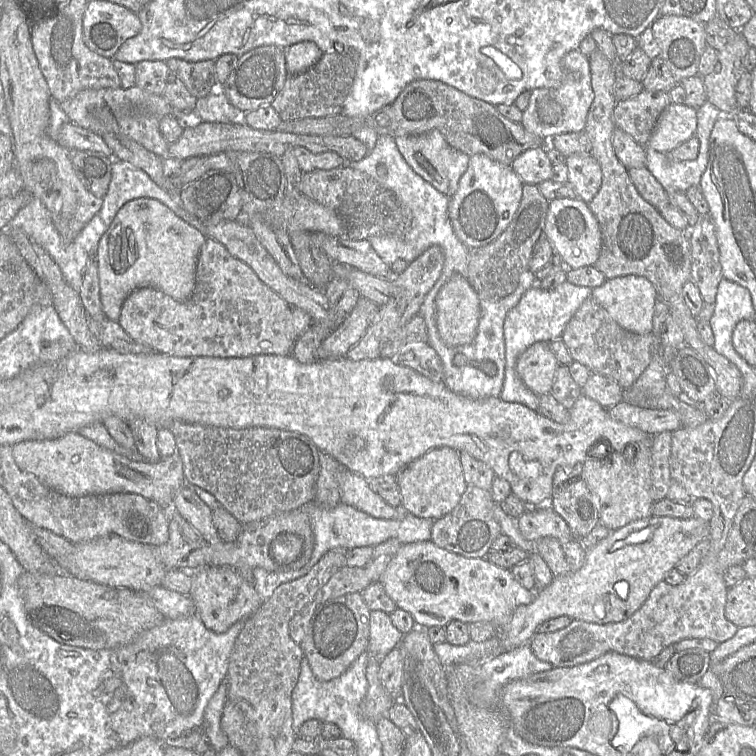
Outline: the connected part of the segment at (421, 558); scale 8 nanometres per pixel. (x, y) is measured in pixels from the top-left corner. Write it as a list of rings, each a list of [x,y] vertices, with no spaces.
[[[417,541],[402,544],[396,555],[386,566],[380,580],[387,595],[396,606],[409,612],[416,626],[445,627],[453,620],[467,624],[487,621],[502,630],[509,622],[514,611],[521,605],[530,604],[535,598],[535,591],[520,585],[511,570],[494,565],[485,558],[467,558],[440,548],[432,541]]]

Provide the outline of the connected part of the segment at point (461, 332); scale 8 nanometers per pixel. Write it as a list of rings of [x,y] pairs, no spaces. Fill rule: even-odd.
[[[456,273],[441,287],[435,299],[440,337],[449,346],[473,342],[480,317],[480,298],[467,278]]]

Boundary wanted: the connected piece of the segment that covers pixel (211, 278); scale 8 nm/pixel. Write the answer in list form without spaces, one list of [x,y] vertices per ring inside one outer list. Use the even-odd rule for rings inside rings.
[[[206,238],[196,264],[195,288],[186,301],[177,301],[161,290],[142,287],[123,302],[119,325],[135,341],[153,351],[175,357],[245,358],[255,355],[292,355],[298,338],[290,306],[266,286],[244,262],[232,256],[224,245]]]

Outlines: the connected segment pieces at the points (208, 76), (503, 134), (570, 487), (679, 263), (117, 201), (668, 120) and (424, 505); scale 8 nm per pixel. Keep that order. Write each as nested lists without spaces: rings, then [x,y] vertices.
[[[171,58],[166,61],[166,64],[171,73],[176,74],[197,99],[206,97],[218,86],[214,60],[190,62]]]
[[[429,79],[410,82],[392,103],[371,115],[348,117],[337,114],[282,121],[277,131],[307,135],[350,136],[362,128],[371,128],[378,135],[390,135],[393,138],[420,135],[436,129],[453,148],[469,156],[484,154],[503,166],[511,166],[512,162],[524,151],[546,143],[539,136],[527,132],[521,124],[502,116],[496,106],[469,96],[441,81]]]
[[[583,464],[556,469],[549,505],[570,528],[574,539],[587,536],[599,524],[599,501],[583,478]]]
[[[596,49],[590,56],[591,85],[594,100],[588,111],[584,132],[591,143],[591,155],[598,161],[602,171],[601,187],[588,204],[598,221],[602,247],[594,267],[606,279],[636,275],[648,279],[657,291],[657,297],[668,305],[669,313],[680,326],[684,342],[696,350],[711,367],[715,376],[716,390],[733,401],[741,395],[743,378],[741,372],[725,356],[716,352],[701,339],[696,317],[685,304],[682,289],[691,279],[691,244],[689,233],[672,227],[637,191],[631,181],[628,170],[618,160],[612,145],[612,136],[616,129],[613,111],[617,103],[614,85],[619,74],[619,63],[615,66],[606,56]]]
[[[113,159],[111,181],[98,213],[102,221],[108,227],[118,210],[125,203],[137,198],[159,200],[178,217],[206,236],[205,226],[183,208],[180,199],[173,199],[168,191],[159,187],[143,170],[128,162]]]
[[[671,103],[660,114],[646,147],[668,153],[695,136],[696,129],[697,109]]]
[[[447,446],[431,449],[403,468],[396,480],[401,494],[401,505],[405,511],[416,517],[434,520],[453,510],[467,487],[459,452]]]

